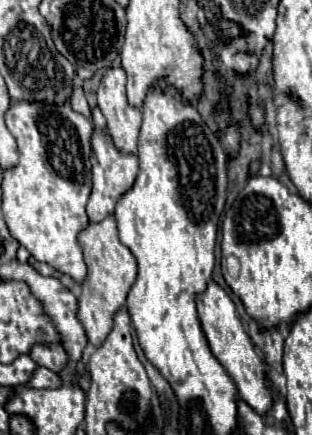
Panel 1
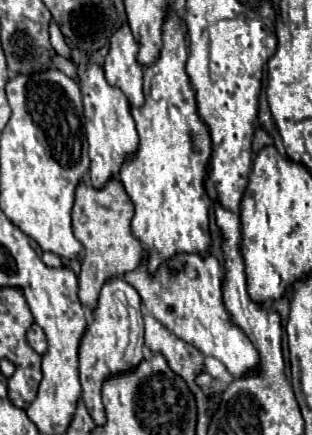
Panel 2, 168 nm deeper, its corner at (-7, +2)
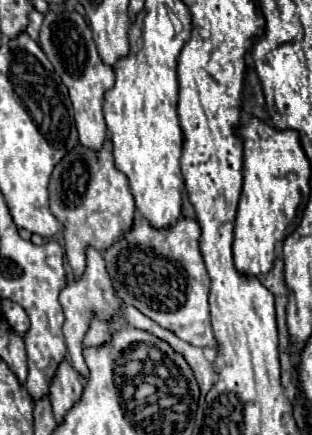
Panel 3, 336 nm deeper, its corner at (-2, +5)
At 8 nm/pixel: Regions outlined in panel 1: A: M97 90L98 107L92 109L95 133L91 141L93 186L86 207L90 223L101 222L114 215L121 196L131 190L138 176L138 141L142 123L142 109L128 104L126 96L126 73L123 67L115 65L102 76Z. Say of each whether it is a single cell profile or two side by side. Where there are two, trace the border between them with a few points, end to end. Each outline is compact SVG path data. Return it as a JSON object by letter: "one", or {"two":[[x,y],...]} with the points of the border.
{"A":{"two":[[98,107],[105,120],[104,133],[112,144],[122,153],[133,153],[135,155]]}}

